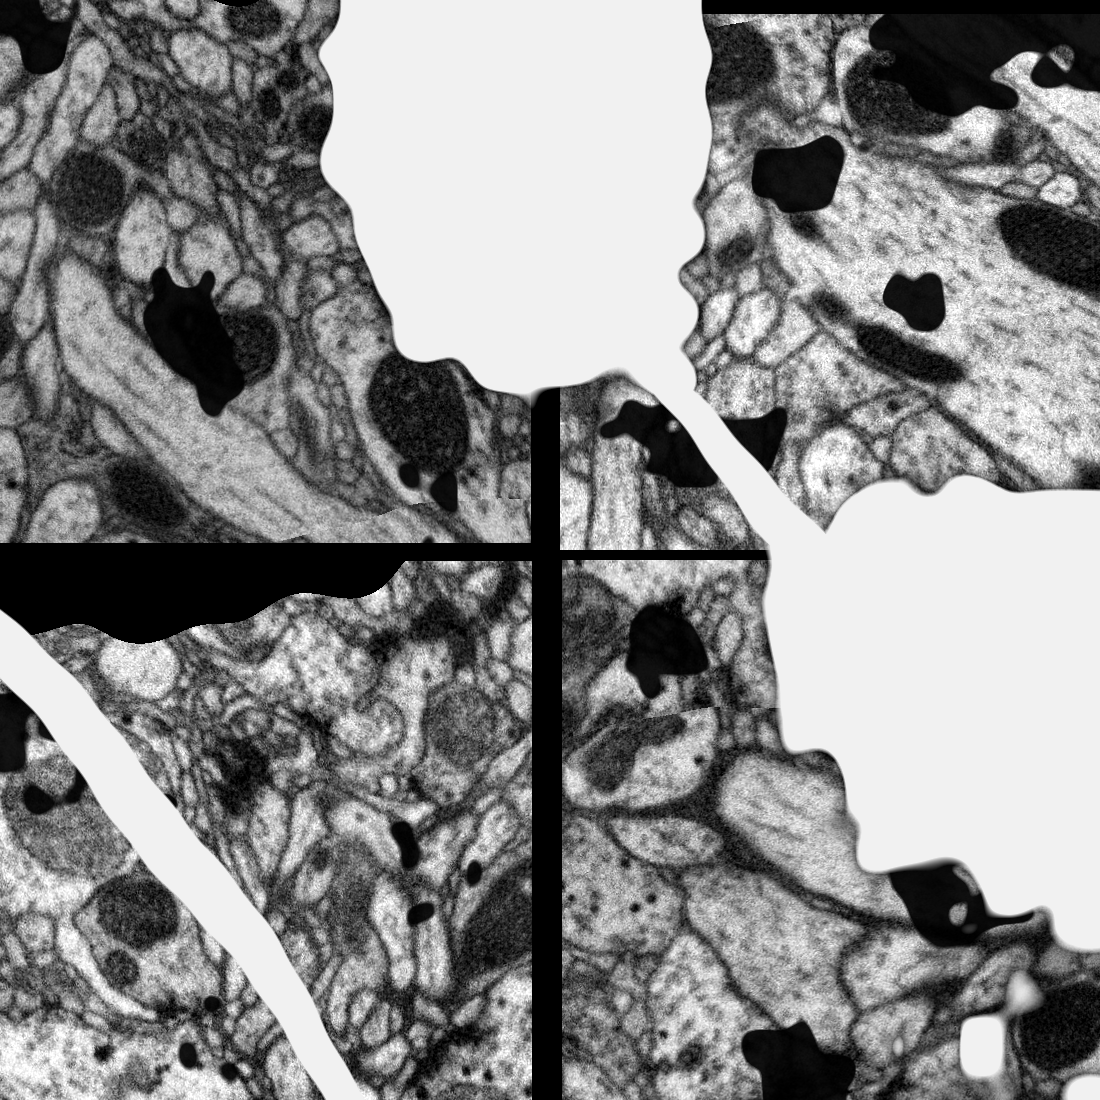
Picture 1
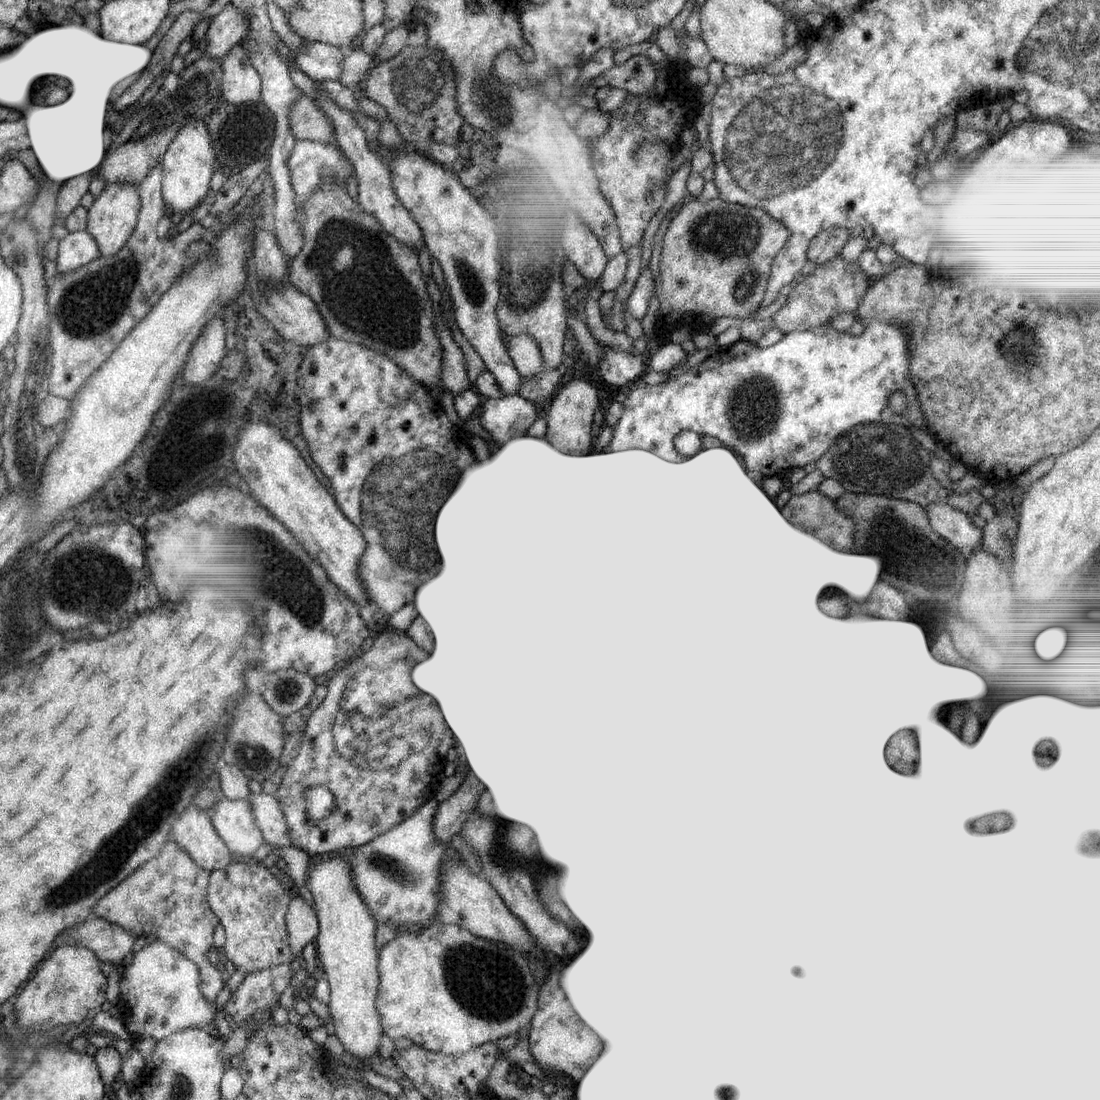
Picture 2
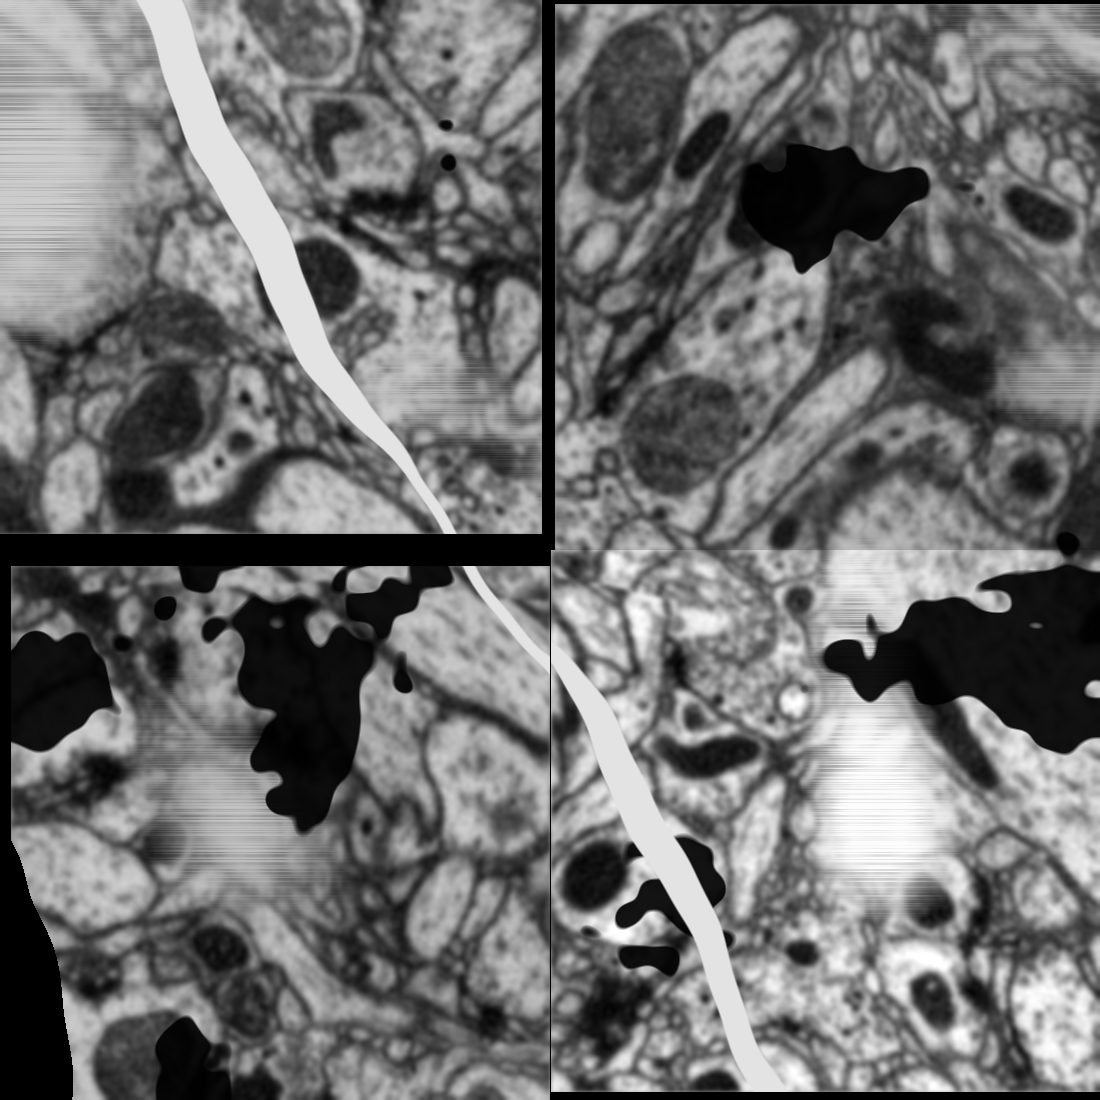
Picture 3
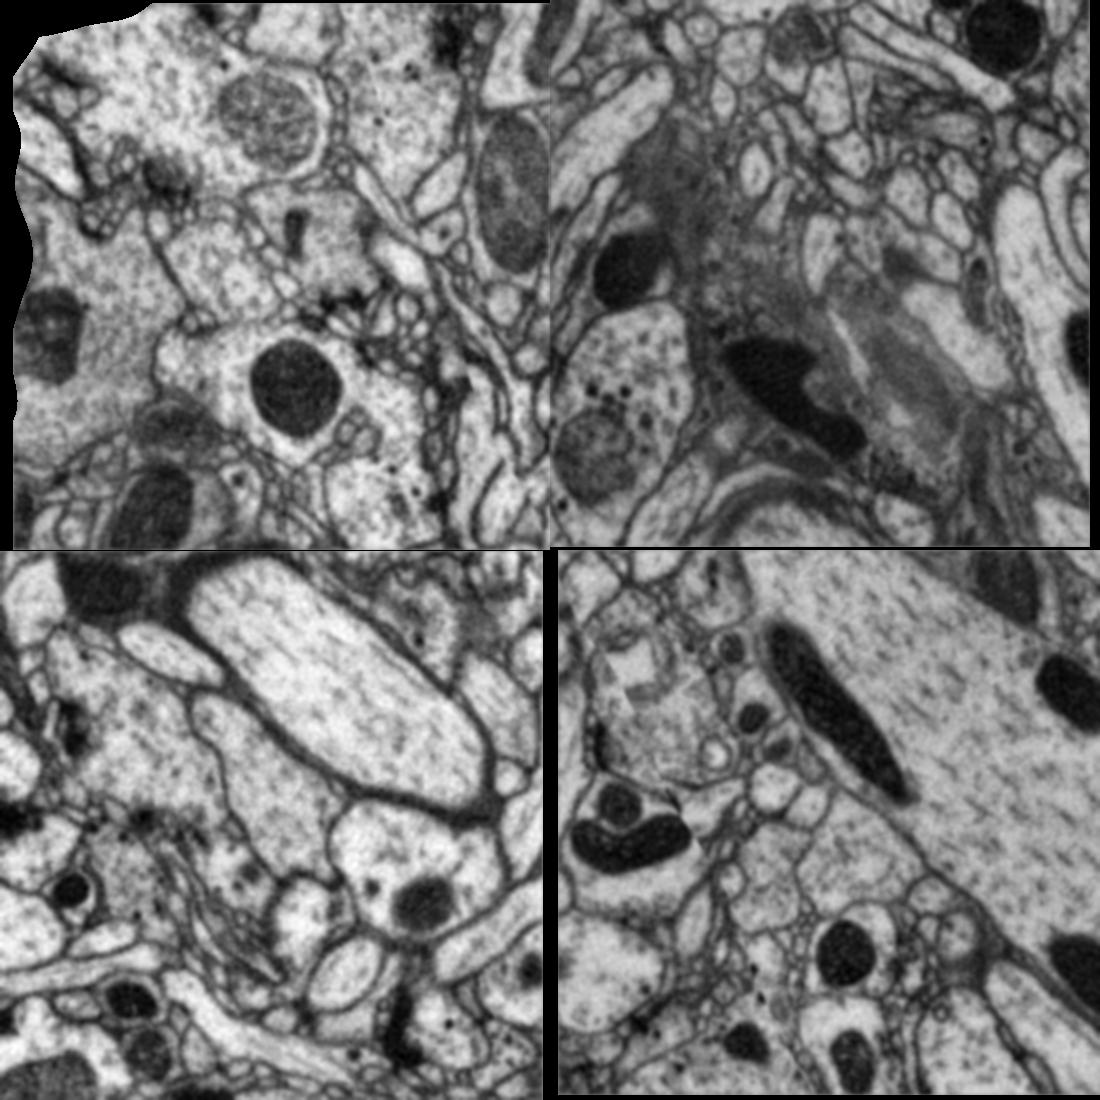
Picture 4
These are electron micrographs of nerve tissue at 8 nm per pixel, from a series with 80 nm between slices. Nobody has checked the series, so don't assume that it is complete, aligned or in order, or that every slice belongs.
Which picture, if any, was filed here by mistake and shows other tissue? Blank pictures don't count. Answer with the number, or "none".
none

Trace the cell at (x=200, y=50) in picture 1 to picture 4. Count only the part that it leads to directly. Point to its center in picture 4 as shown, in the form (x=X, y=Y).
(x=910, y=5)

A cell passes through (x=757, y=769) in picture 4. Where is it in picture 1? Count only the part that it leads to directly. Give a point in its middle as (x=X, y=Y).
(x=756, y=316)

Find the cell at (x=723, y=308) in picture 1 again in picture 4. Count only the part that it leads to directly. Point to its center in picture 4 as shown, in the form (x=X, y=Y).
(x=629, y=852)

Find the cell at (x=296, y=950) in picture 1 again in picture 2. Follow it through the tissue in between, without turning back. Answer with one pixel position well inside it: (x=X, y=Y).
(x=618, y=369)

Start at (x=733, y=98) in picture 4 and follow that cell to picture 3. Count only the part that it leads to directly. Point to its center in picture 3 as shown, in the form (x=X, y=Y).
(x=860, y=61)

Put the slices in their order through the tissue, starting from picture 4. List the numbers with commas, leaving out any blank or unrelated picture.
4, 3, 2, 1

